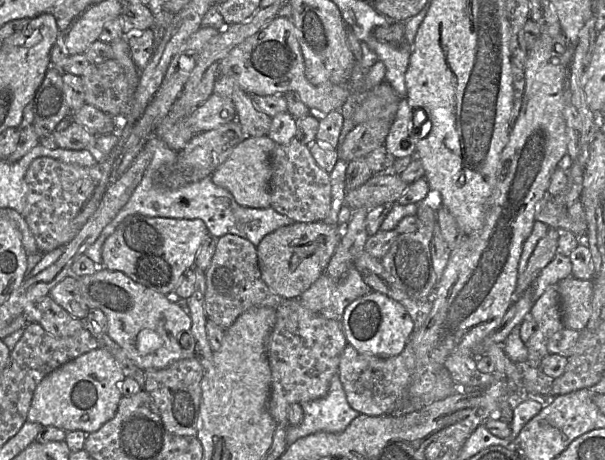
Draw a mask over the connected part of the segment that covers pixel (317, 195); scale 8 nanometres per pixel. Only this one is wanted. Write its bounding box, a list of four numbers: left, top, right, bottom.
[269,138,331,222]

